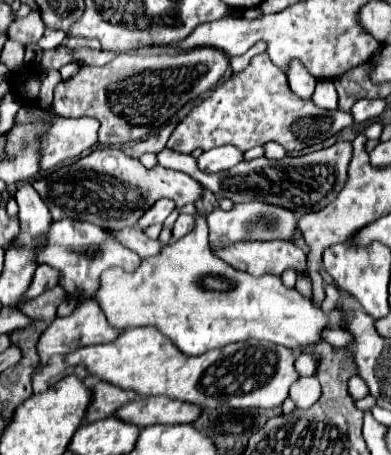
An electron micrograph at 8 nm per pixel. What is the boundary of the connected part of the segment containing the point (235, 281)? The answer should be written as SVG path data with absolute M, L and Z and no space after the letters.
M196 214L196 228L180 238L174 244L166 244L160 256L152 256L142 260L136 272L120 272L112 268L104 272L100 290L92 296L98 300L100 308L104 310L108 322L114 328L136 328L136 326L154 326L164 336L168 336L184 354L200 356L208 350L220 348L224 344L240 342L240 340L268 340L290 350L300 350L306 346L314 346L322 342L322 332L326 328L344 328L346 316L340 306L332 312L324 312L320 306L314 304L312 298L302 296L296 288L286 288L276 274L252 276L248 272L240 272L222 260L212 256L208 246L208 225L202 214Z

